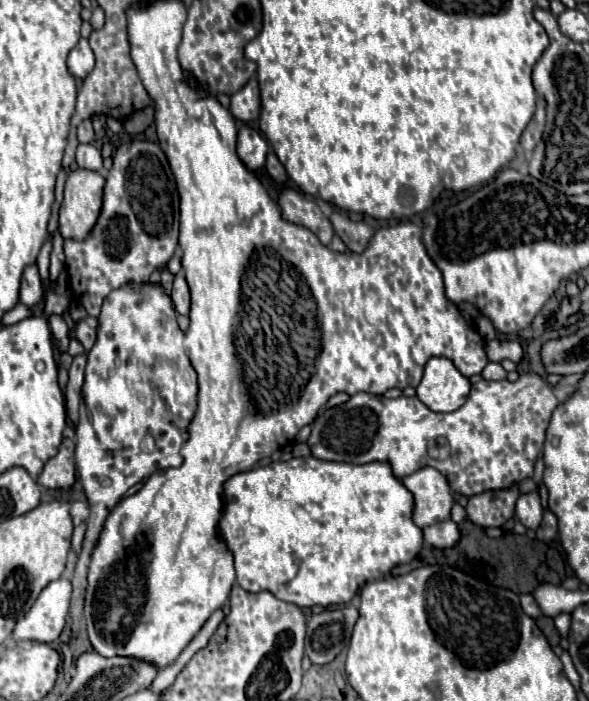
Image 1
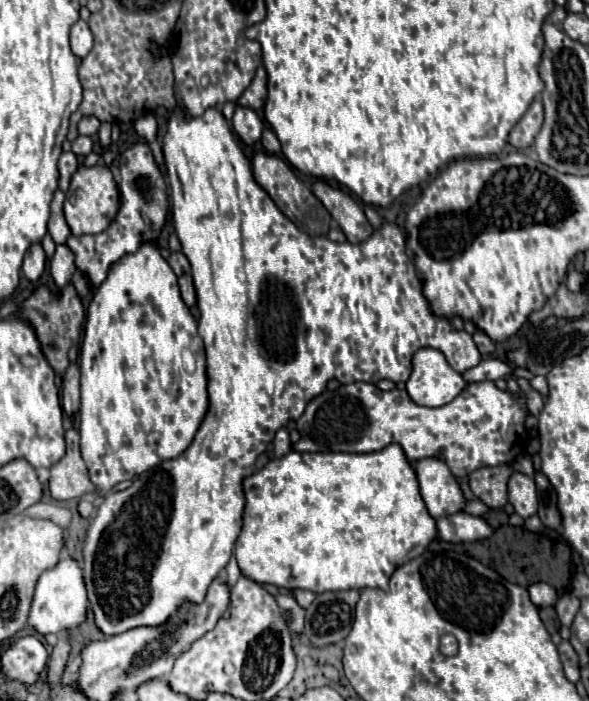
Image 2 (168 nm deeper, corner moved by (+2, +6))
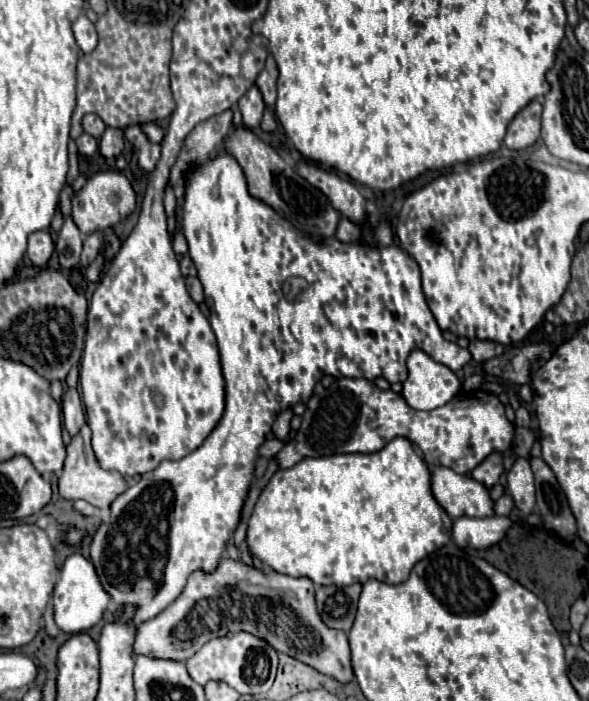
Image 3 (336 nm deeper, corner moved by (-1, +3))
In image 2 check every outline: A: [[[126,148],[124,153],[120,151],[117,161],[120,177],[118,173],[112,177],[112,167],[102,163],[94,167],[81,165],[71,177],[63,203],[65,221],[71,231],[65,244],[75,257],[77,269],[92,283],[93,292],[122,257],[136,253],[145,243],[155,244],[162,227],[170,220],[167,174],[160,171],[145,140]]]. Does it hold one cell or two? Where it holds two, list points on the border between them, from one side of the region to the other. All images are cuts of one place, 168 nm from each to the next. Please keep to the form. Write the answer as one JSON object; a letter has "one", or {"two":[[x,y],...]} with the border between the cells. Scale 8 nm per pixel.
{"A":{"two":[[117,177],[118,207],[106,228],[96,233],[71,235]]}}

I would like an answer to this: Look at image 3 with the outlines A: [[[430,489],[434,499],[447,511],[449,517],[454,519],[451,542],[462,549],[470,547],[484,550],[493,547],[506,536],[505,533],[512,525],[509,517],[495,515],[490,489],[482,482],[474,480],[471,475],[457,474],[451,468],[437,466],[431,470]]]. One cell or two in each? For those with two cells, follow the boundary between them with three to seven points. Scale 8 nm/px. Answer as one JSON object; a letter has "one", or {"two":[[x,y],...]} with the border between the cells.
{"A":{"two":[[495,515],[484,517],[462,515],[454,519]]}}

